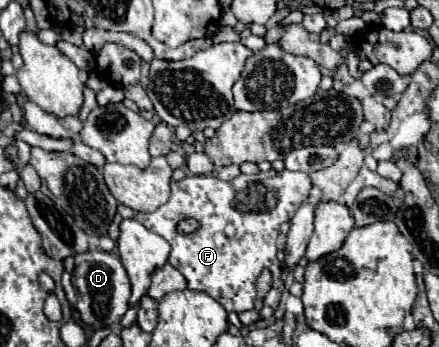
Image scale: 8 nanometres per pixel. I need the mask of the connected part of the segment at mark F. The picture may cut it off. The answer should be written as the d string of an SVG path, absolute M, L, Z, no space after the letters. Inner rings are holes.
M279 171L279 173L255 173L255 175L239 175L235 177L235 189L231 183L217 179L215 175L189 175L183 181L171 181L171 199L161 205L157 211L151 213L137 213L135 219L151 229L153 233L161 235L163 239L169 241L171 253L169 253L169 263L181 271L181 275L187 281L187 287L193 291L205 291L211 295L217 303L225 307L225 311L235 311L243 313L253 309L255 301L255 281L261 273L263 267L267 267L273 273L273 285L271 291L263 299L263 309L261 309L261 319L267 319L273 315L273 311L279 305L281 293L283 293L283 281L281 281L281 265L277 261L277 247L275 241L279 237L279 225L289 221L297 207L307 199L311 191L311 179L303 171ZM183 219L195 219L201 227L189 235L177 233L177 223Z

